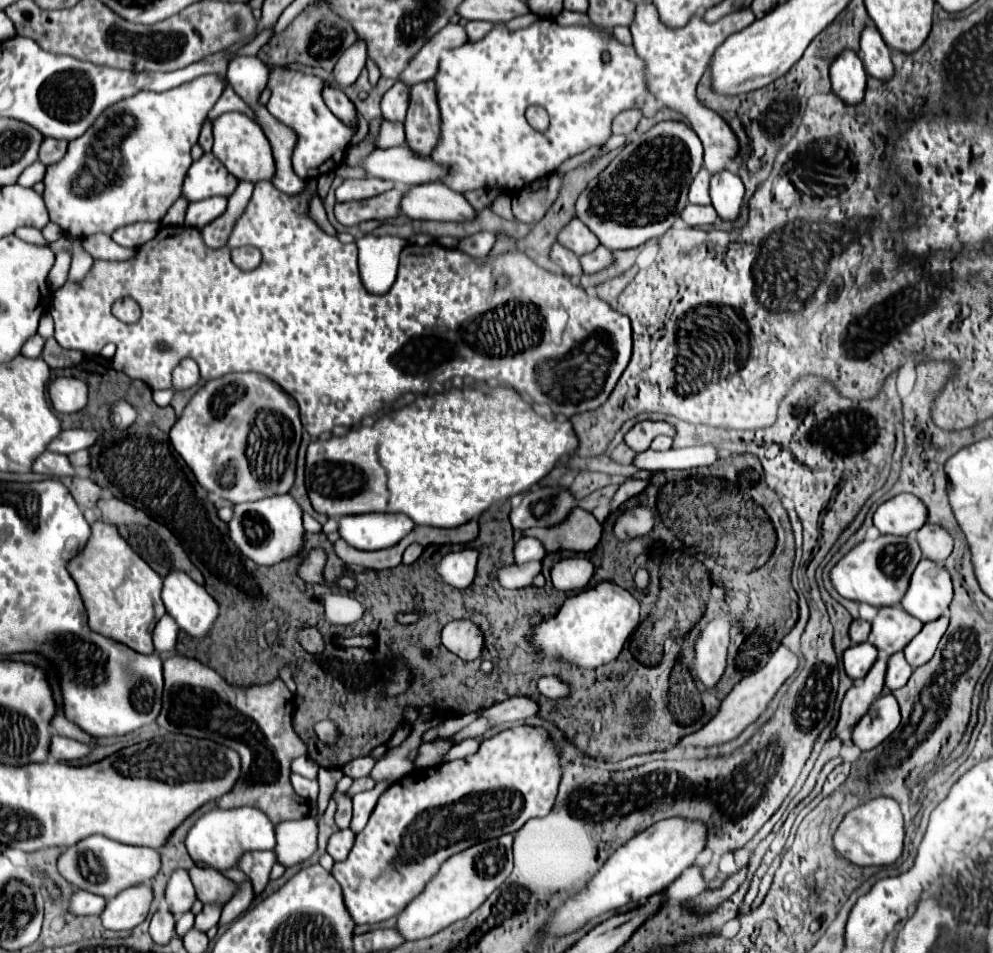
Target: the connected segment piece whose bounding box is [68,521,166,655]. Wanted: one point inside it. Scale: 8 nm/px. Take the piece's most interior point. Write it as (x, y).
(121, 593)

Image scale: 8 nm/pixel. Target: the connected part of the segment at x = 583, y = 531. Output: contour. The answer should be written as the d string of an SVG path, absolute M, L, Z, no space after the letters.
M574 507L568 517L552 527L534 527L522 531L522 537L536 537L544 543L546 551L576 551L588 553L600 543L602 525L596 517L580 507Z

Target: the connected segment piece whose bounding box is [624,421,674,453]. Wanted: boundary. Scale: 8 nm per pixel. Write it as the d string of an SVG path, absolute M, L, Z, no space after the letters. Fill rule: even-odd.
M642 421L642 423L636 423L626 435L624 435L624 443L634 449L636 453L640 451L646 451L652 443L652 439L656 435L674 435L674 429L668 425L668 423L662 423L662 421Z

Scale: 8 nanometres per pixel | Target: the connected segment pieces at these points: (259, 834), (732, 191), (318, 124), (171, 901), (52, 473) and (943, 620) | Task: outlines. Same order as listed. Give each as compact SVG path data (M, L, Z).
M256 807L210 809L202 813L186 835L186 849L192 859L204 861L218 871L236 867L236 861L246 851L262 851L276 847L276 831L272 821Z
M728 169L714 173L710 181L710 197L712 197L712 205L716 213L720 215L720 219L736 221L740 213L742 197L744 197L742 179Z
M274 67L270 71L266 87L272 93L266 109L272 113L272 117L276 117L280 123L288 125L296 133L296 145L292 155L294 173L300 179L316 179L324 163L328 163L330 167L340 165L354 131L342 121L338 121L332 115L332 111L324 105L322 93L318 91L318 77L284 67Z
M186 869L172 871L172 875L166 883L164 899L174 917L180 917L184 911L188 911L192 907L192 903L196 899L196 891L192 887L192 881L190 881Z
M44 451L36 459L34 471L48 475L48 477L76 477L78 475L66 455L58 455L58 453L52 453L52 451Z
M940 617L932 623L926 623L922 627L922 631L904 647L904 655L906 655L906 661L916 669L920 665L924 665L936 651L938 647L938 641L940 637L944 635L948 627L948 617Z

